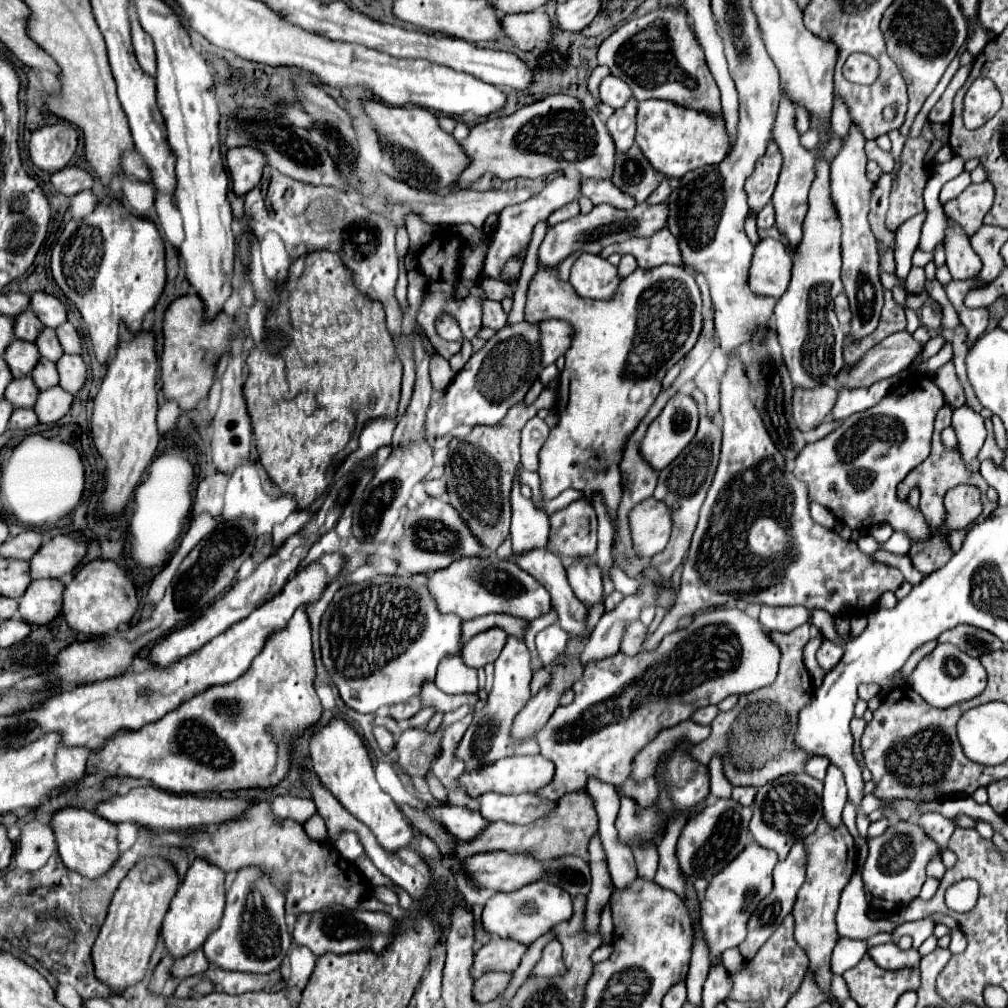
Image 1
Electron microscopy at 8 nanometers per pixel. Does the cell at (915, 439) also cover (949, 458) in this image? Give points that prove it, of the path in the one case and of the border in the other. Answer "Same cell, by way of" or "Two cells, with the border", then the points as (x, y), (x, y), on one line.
Two cells, with the border (907, 500), (898, 497), (898, 485), (908, 476), (910, 471), (913, 471), (930, 455), (936, 415), (946, 404)

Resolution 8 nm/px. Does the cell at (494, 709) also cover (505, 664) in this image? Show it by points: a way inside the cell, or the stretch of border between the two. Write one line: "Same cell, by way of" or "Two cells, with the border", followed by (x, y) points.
Same cell, by way of (505, 689)

